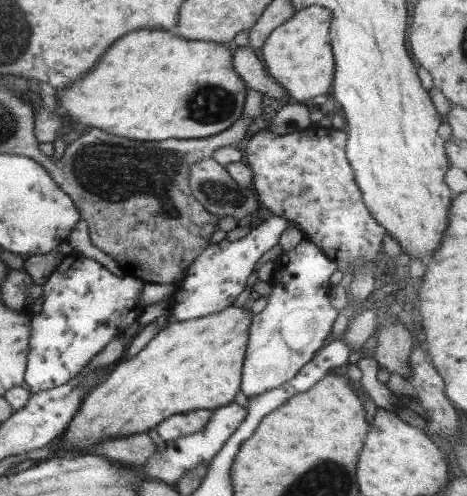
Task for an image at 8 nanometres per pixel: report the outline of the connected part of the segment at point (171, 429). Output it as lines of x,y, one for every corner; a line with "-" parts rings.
203,409
189,410
167,417
155,429
164,441
175,440
185,435
198,433
205,425
208,425
212,414
212,411

